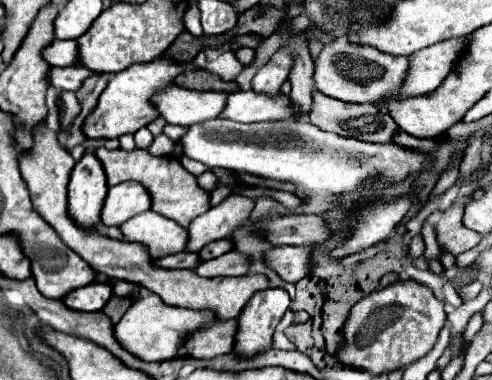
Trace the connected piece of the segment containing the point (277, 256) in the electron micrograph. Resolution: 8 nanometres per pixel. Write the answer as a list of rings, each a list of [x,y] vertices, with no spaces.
[[[276,246],[268,252],[268,262],[286,282],[298,282],[312,268],[312,250],[304,246]]]

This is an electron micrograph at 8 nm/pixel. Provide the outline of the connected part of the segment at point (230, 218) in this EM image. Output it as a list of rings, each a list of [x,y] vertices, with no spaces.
[[[232,194],[218,206],[210,208],[206,214],[198,216],[196,222],[188,226],[190,240],[188,240],[188,252],[198,252],[202,246],[208,242],[220,240],[230,236],[234,230],[238,230],[240,222],[246,222],[254,210],[256,200],[242,196],[242,194]]]

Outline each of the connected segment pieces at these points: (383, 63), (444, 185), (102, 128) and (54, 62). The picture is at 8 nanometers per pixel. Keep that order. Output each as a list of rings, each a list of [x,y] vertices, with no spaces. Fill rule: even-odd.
[[[348,36],[334,38],[324,44],[322,52],[314,62],[314,90],[342,102],[376,102],[378,98],[390,96],[404,80],[408,58],[384,54],[370,46],[356,46],[348,42]]]
[[[454,164],[454,166],[450,166],[448,168],[448,172],[444,172],[442,176],[440,176],[440,180],[436,182],[436,186],[434,186],[434,190],[432,190],[432,196],[442,196],[448,188],[452,188],[454,184],[456,184],[456,180],[458,180],[458,166]]]
[[[158,58],[146,64],[132,64],[130,68],[118,72],[106,86],[106,90],[102,92],[96,110],[86,118],[84,122],[84,134],[86,138],[118,138],[122,134],[134,134],[136,130],[148,126],[150,122],[154,122],[156,118],[160,118],[160,114],[156,114],[156,110],[152,110],[152,102],[148,102],[148,98],[152,98],[152,94],[156,94],[156,90],[164,90],[164,86],[174,86],[176,76],[180,76],[182,72],[196,68],[192,62],[172,62],[168,58]]]
[[[54,40],[44,58],[50,66],[76,66],[76,40]]]

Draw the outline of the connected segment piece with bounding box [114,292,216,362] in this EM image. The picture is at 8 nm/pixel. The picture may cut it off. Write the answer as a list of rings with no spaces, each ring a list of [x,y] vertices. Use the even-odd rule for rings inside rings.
[[[142,294],[122,316],[122,320],[114,328],[116,340],[134,356],[142,358],[144,362],[162,362],[172,360],[178,356],[178,350],[184,346],[188,334],[196,330],[204,330],[214,324],[216,318],[212,314],[204,314],[204,310],[184,310],[178,306],[168,306],[156,294]]]

